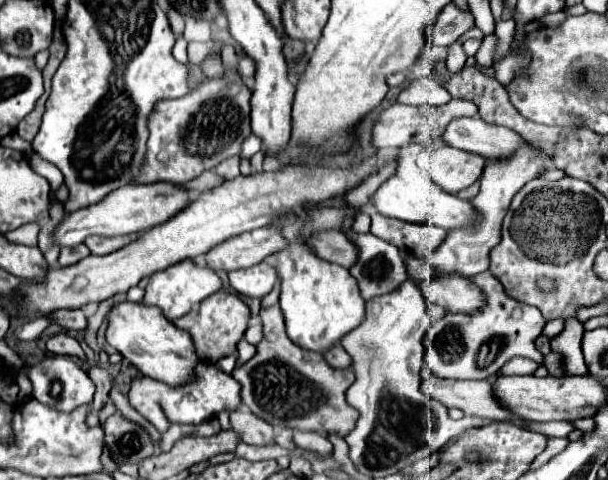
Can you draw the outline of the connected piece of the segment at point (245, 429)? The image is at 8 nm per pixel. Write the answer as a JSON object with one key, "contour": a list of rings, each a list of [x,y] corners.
{"contour":[[[235,411],[231,415],[231,427],[241,433],[241,439],[255,447],[267,447],[275,445],[275,431],[269,423],[261,421],[259,417],[251,415],[249,411]]]}

